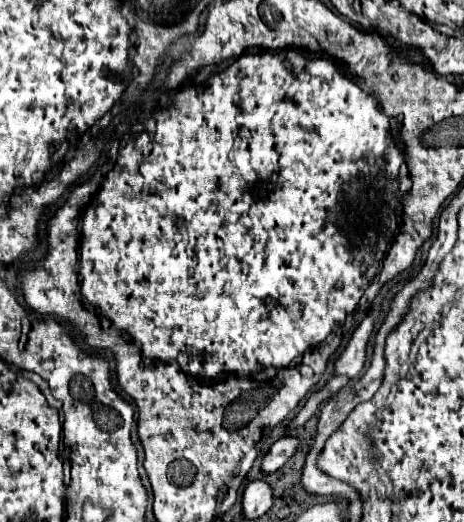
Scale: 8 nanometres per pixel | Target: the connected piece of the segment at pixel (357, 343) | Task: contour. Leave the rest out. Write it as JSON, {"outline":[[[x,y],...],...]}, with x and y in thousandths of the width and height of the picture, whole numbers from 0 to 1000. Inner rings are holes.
{"outline":[[[791,605],[769,632],[761,636],[748,667],[722,693],[722,716],[739,716],[748,724],[769,724],[774,713],[782,709],[787,697],[787,678],[791,678],[791,655],[800,648],[800,636],[808,628],[808,609]]]}

